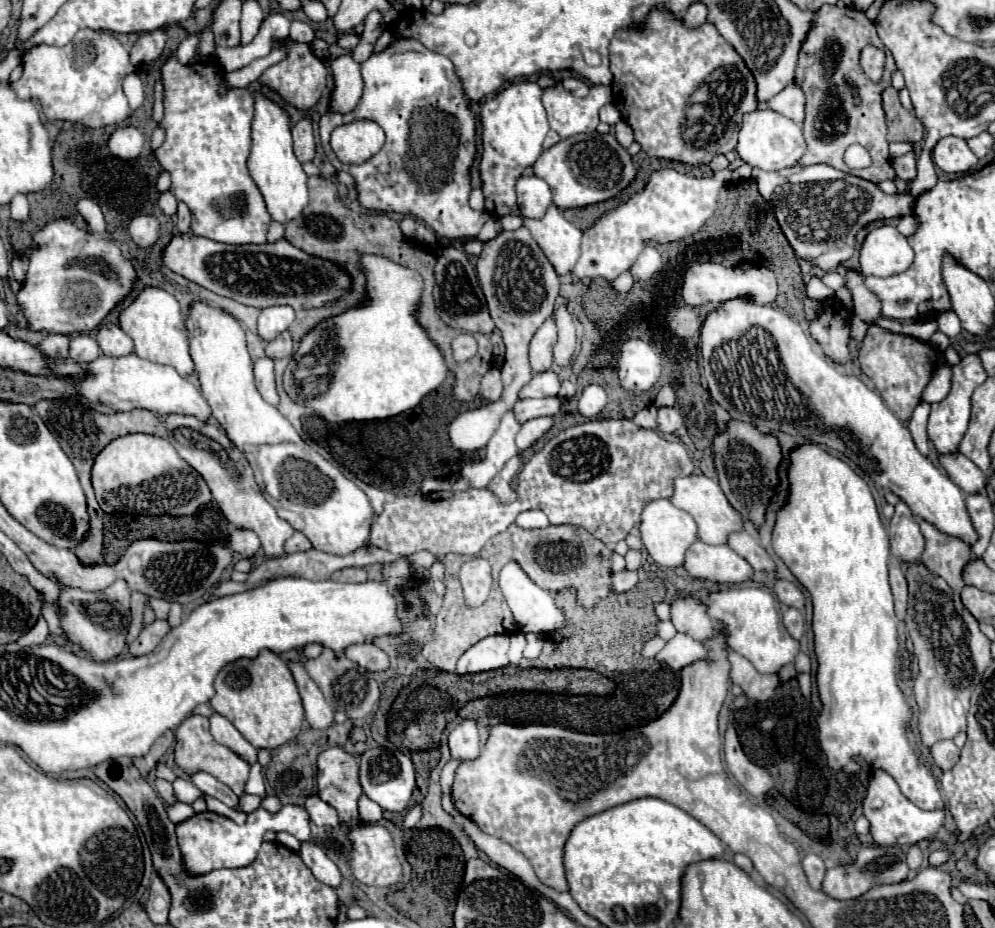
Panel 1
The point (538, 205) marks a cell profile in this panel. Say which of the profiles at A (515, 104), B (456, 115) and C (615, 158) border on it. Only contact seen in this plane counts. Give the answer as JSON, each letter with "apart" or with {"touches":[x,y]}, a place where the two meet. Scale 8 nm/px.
{"A":{"touches":[516,196]},"B":"apart","C":{"touches":[547,185]}}

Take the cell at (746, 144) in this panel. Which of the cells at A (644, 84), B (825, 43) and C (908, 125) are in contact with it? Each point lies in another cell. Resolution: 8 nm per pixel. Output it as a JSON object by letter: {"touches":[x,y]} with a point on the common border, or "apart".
{"A":{"touches":[742,122]},"B":{"touches":[805,143]},"C":"apart"}

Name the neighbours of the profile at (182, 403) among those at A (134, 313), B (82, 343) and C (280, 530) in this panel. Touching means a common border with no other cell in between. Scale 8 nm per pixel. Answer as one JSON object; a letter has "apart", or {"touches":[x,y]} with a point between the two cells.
{"A":{"touches":[160,364]},"B":{"touches":[93,360]},"C":{"touches":[186,415]}}

